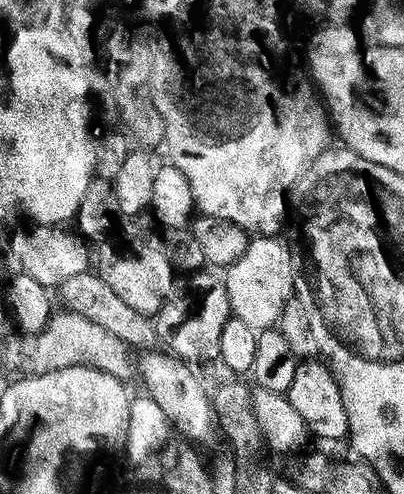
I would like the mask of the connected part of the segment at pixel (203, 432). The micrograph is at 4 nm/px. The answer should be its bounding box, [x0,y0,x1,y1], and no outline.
[142,350,218,444]

